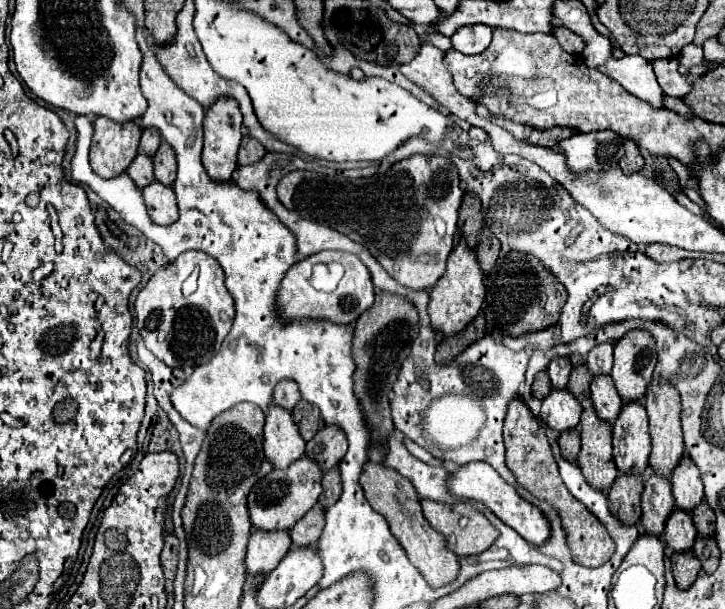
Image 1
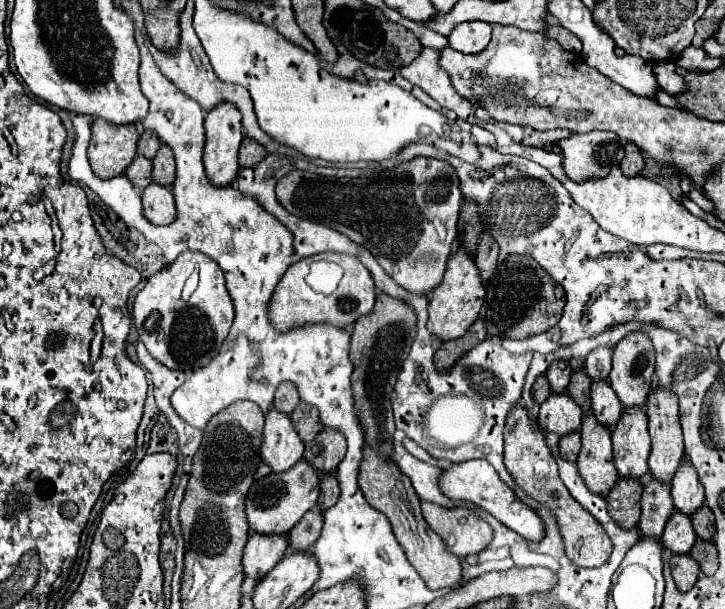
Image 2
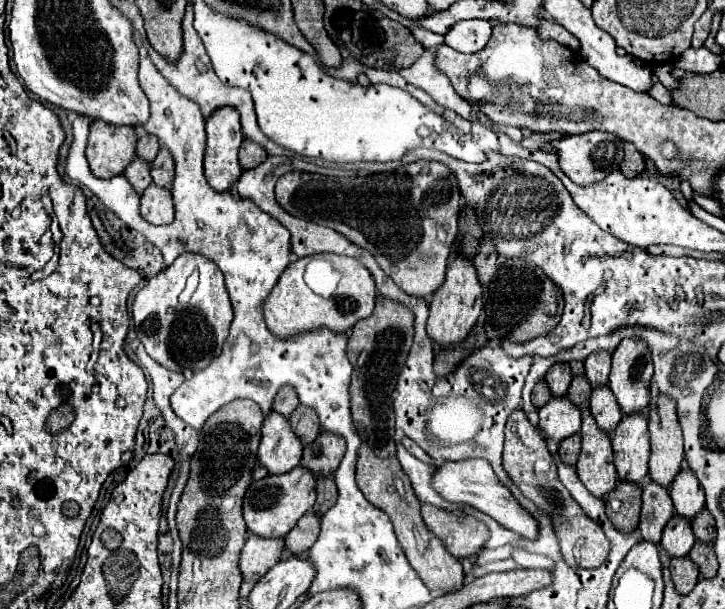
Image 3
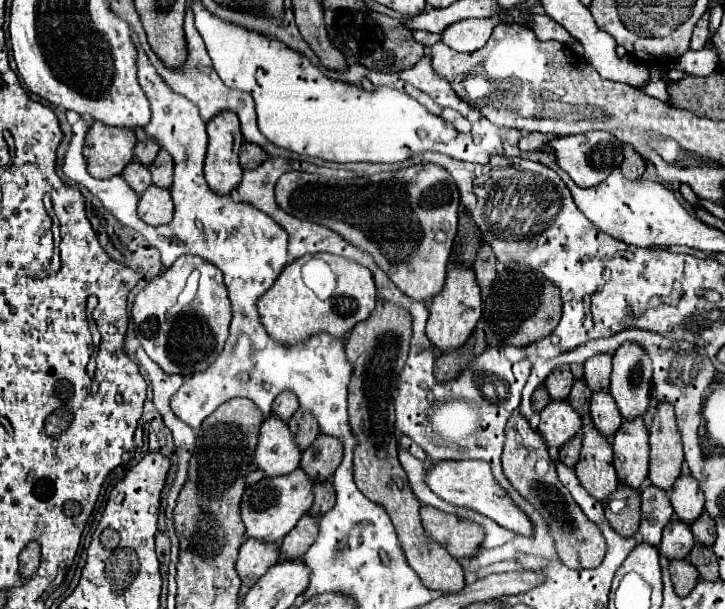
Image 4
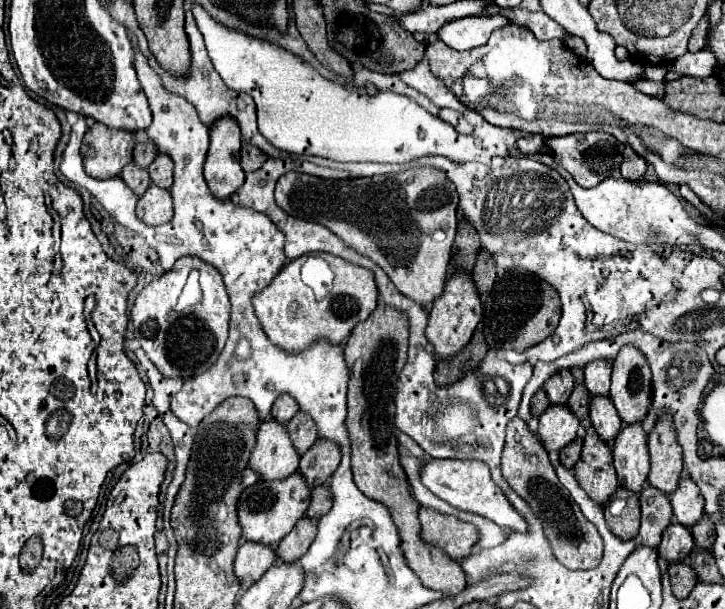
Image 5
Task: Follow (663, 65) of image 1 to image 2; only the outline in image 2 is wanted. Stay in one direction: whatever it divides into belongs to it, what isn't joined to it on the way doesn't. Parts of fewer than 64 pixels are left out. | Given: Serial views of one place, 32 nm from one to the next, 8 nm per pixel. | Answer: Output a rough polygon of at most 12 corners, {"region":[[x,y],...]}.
{"region":[[676,62],[654,64],[662,90],[670,96],[686,92],[684,78],[676,72]]}

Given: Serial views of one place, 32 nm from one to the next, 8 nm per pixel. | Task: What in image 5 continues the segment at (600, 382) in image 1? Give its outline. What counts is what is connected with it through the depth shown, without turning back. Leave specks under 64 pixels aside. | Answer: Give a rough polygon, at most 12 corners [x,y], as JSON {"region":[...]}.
{"region":[[610,396],[592,398],[590,420],[606,442],[622,428]]}

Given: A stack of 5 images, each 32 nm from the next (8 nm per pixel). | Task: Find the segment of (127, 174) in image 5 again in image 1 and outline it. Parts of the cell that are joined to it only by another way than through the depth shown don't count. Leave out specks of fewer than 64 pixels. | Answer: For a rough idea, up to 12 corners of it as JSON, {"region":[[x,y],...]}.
{"region":[[140,152],[128,176],[142,190],[154,180],[152,158]]}

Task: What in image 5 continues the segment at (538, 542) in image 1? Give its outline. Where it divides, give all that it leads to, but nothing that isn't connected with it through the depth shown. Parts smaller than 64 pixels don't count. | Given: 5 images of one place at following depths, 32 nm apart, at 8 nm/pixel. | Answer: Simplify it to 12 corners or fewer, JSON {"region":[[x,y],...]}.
{"region":[[430,460],[422,484],[514,532],[526,520],[480,460]]}

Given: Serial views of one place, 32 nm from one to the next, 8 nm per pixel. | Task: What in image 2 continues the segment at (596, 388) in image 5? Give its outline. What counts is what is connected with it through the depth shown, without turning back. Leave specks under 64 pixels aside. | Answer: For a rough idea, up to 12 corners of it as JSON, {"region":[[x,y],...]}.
{"region":[[594,348],[586,356],[592,380],[608,378],[612,348]]}

